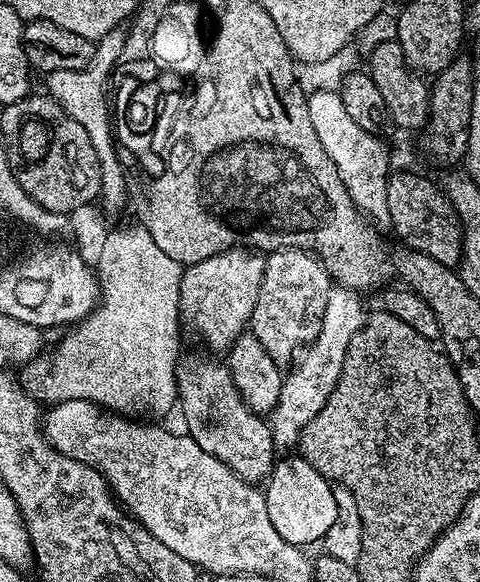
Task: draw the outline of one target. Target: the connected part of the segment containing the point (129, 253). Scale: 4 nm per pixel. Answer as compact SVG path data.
M95 204L78 207L70 214L70 236L82 259L94 266L100 282L100 300L92 314L84 318L60 341L52 354L41 355L19 370L20 388L38 403L55 403L82 399L92 401L120 415L153 413L160 419L163 413L173 412L178 401L176 367L182 356L180 350L180 280L184 269L150 235L143 224L128 225L108 233L105 218Z

